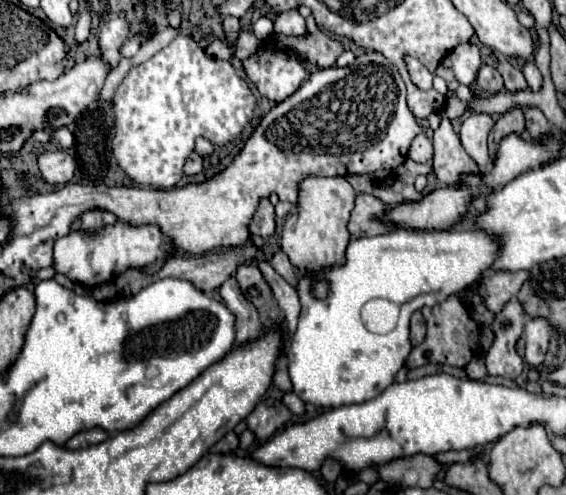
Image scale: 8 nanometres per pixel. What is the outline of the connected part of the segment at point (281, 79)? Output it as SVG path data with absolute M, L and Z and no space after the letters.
M267 42L261 44L261 48L243 62L245 66L245 72L247 76L253 80L253 84L259 88L259 92L263 96L267 96L269 100L275 100L275 102L281 102L285 100L287 96L291 96L299 86L301 82L305 80L305 68L303 68L303 62L299 58L293 58L289 56L289 52L285 50L277 50L277 48L271 48Z

